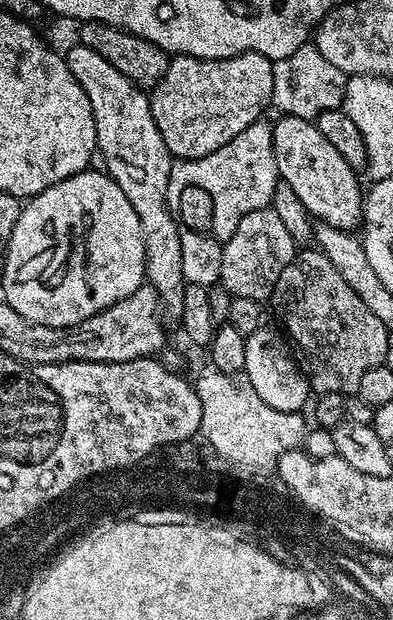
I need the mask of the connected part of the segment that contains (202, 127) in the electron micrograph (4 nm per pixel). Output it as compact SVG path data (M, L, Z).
M245 52L232 58L194 58L184 54L172 57L167 64L165 76L153 89L159 94L157 102L150 102L153 120L161 132L161 140L165 140L165 148L171 153L172 159L204 158L217 148L229 144L237 132L245 132L249 124L264 117L265 111L271 106L273 96L274 61L257 52Z

